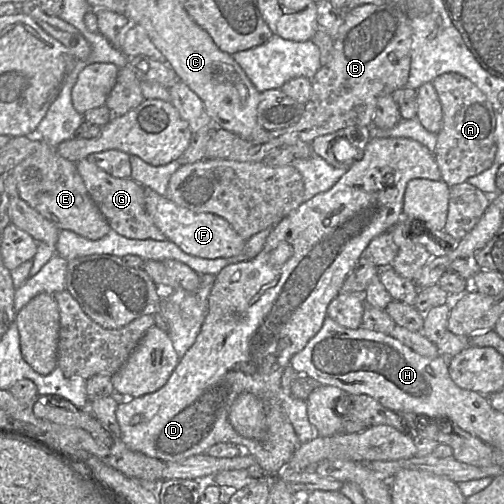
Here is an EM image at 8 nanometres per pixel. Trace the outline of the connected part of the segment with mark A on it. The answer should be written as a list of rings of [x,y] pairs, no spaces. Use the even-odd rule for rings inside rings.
[[[452,72],[444,73],[436,77],[432,81],[432,84],[438,94],[439,101],[442,107],[442,114],[443,114],[442,126],[440,131],[438,132],[438,136],[436,140],[437,141],[436,148],[433,153],[434,153],[434,157],[438,165],[438,168],[441,172],[441,180],[451,187],[456,184],[467,182],[467,179],[469,179],[470,177],[476,176],[482,173],[483,171],[489,169],[492,166],[495,159],[496,152],[497,152],[497,144],[495,141],[496,117],[495,117],[494,110],[490,102],[487,100],[486,96],[477,88],[477,86],[475,86],[469,79],[465,78],[464,76],[457,73],[452,73]]]

